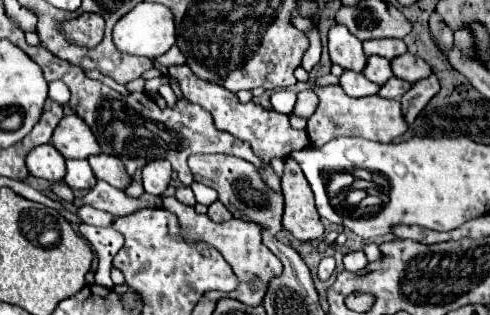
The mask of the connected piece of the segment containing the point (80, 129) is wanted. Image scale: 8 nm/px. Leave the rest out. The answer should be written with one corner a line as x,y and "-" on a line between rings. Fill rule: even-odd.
75,114
61,118
61,122
53,132
53,146
65,158
77,158
77,160
101,152
91,128

